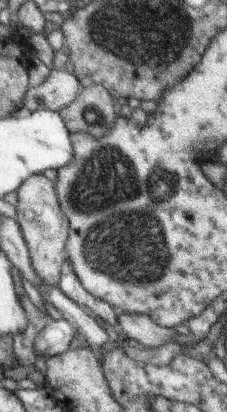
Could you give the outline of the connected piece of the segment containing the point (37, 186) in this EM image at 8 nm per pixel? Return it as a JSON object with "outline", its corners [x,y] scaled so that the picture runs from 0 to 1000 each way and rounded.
{"outline":[[[172,420],[93,447],[79,466],[79,498],[70,502],[79,553],[88,553],[97,578],[115,587],[132,629],[141,631],[141,655],[211,689],[251,694],[264,677],[264,655],[291,633],[291,597],[300,597],[300,529],[273,519],[256,471],[238,454],[238,442],[211,437],[194,422]]]}

